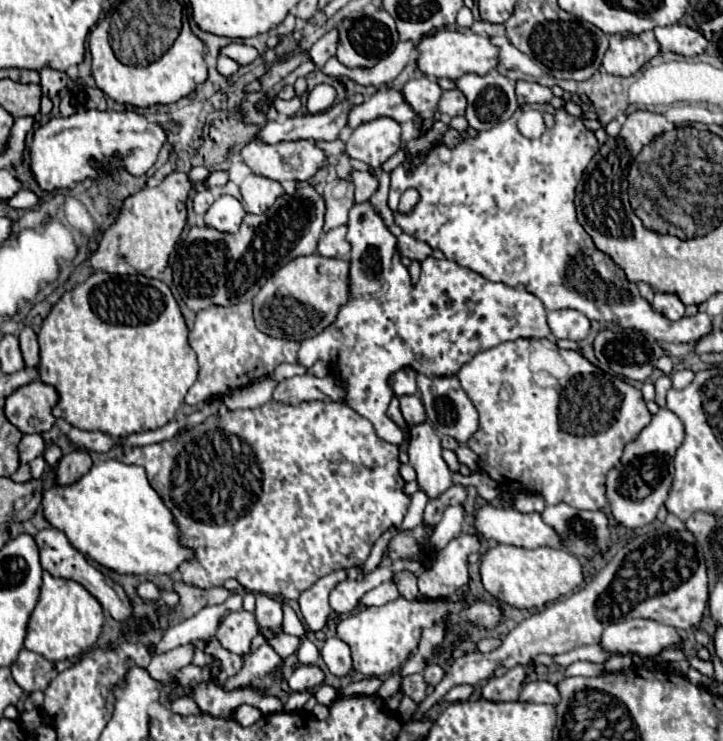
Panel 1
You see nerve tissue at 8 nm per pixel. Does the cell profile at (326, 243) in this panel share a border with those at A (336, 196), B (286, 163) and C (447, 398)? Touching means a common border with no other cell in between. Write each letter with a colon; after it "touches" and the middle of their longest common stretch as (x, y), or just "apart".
A: touches (334, 228)
B: apart
C: apart

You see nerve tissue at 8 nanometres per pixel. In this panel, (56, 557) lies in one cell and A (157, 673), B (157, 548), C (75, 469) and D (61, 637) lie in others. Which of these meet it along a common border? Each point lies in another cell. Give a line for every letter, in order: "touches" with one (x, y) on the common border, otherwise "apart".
A: apart
B: touches (71, 543)
C: apart
D: touches (79, 584)

